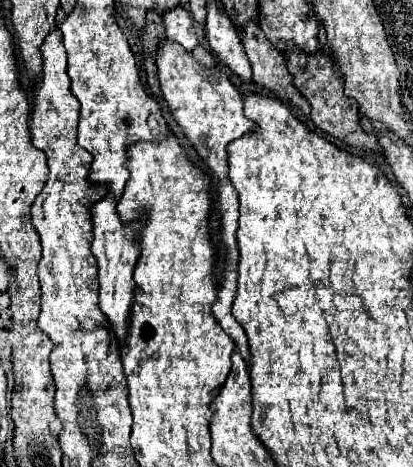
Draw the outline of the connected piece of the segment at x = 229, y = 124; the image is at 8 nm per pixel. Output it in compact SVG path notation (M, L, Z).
M163 40L159 44L157 52L157 70L159 70L159 84L163 90L163 98L169 104L169 110L175 118L175 122L183 128L183 134L197 150L199 158L213 170L213 176L217 180L215 194L217 194L217 212L219 212L219 224L221 224L221 246L225 248L225 268L221 272L221 278L217 280L217 300L213 302L211 310L219 326L233 338L233 342L239 346L239 354L249 366L251 354L247 354L247 334L241 328L239 322L235 322L231 314L231 304L237 294L237 266L239 266L239 250L237 250L237 216L239 216L239 200L237 190L233 188L229 180L229 166L227 166L227 146L229 142L241 138L245 132L255 130L255 122L245 118L243 112L243 98L239 90L231 84L229 76L215 68L201 66L183 46Z

